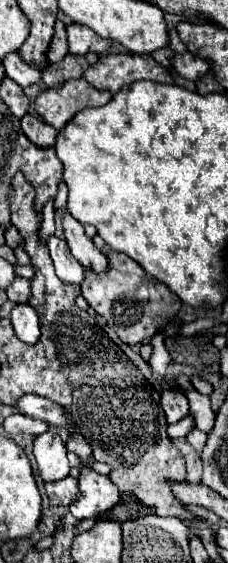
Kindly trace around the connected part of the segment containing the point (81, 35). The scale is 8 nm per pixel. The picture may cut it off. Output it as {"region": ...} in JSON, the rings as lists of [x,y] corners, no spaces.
{"region":[[[70,24],[66,30],[68,30],[68,44],[70,44],[70,52],[72,52],[72,54],[96,52],[98,56],[104,56],[104,54],[108,52],[108,48],[112,46],[112,40],[100,38],[100,36],[98,36],[94,30],[90,30],[88,26]]]}

